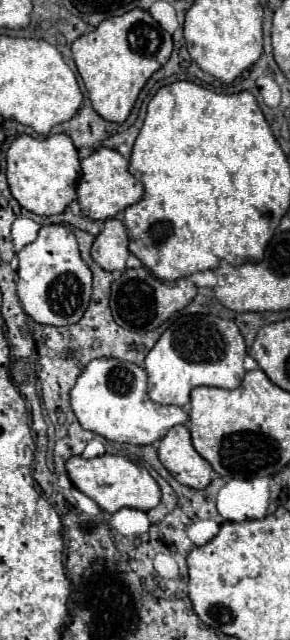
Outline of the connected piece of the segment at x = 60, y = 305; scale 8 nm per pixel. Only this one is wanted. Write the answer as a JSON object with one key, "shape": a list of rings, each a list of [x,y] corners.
{"shape":[[[42,225],[38,239],[18,253],[18,297],[36,323],[42,325],[72,325],[78,323],[90,305],[92,271],[82,261],[76,237],[66,225]]]}

